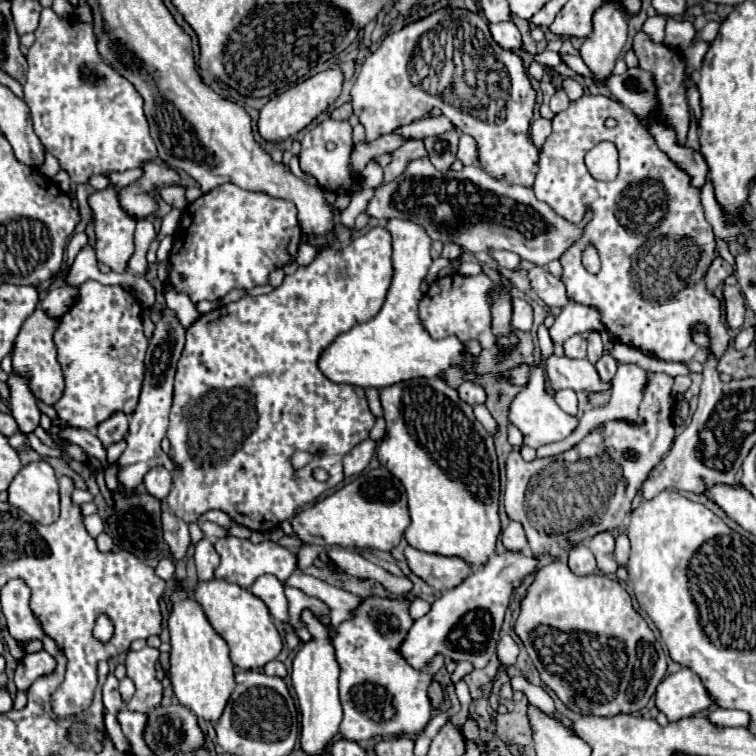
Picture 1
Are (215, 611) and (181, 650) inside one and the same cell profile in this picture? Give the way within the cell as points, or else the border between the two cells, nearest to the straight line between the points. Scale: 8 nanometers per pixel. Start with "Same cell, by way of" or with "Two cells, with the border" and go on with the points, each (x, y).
Two cells, with the border (190, 590), (191, 597), (200, 604), (216, 634), (226, 641), (230, 660), (234, 663), (236, 670)

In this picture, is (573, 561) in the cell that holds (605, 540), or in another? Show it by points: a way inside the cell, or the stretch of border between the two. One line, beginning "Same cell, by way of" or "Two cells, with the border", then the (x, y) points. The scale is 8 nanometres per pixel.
Two cells, with the border (586, 542), (588, 548), (592, 551), (592, 554), (594, 554), (594, 556), (596, 557), (598, 572)

